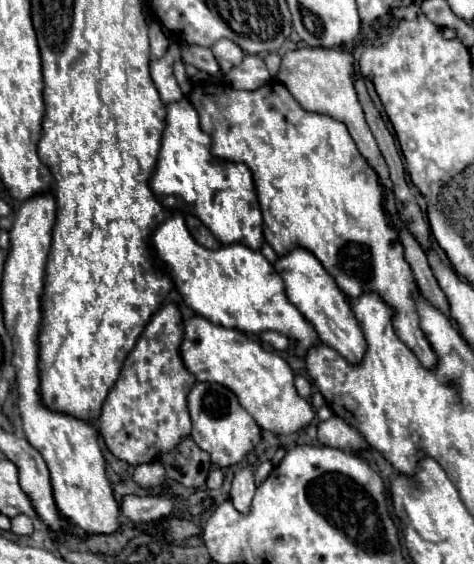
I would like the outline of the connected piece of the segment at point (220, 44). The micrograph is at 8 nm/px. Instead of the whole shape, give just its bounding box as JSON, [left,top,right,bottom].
[212,38,244,74]

